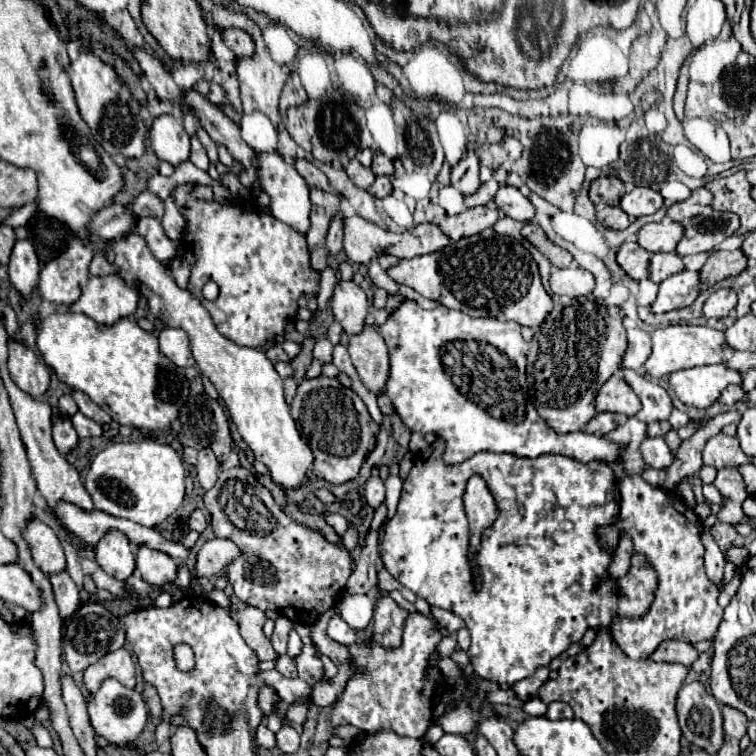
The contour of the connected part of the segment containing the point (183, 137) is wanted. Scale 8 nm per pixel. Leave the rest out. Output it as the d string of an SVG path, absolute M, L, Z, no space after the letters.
M158 116L150 130L150 146L158 160L178 166L190 158L190 136L186 134L182 120Z

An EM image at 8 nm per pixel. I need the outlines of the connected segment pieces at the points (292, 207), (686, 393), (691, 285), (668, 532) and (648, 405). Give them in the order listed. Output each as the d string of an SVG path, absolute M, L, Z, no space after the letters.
M278 152L258 154L258 160L260 160L260 168L256 170L256 176L260 178L264 190L270 196L270 212L272 212L272 216L276 220L296 228L298 232L306 234L308 228L310 228L310 208L312 208L308 184L304 184L304 178L296 172L296 168L292 164L282 162L282 156Z
M722 364L710 366L696 366L688 370L678 370L670 374L670 386L674 394L686 404L694 408L710 408L718 398L720 392L728 384L742 384L744 376L732 368L724 368Z
M682 270L678 274L668 276L660 284L660 292L656 302L652 304L652 312L670 312L676 308L690 306L700 294L700 272L694 270Z
M626 476L620 482L620 516L618 522L606 528L598 530L600 546L604 548L616 548L620 534L628 532L634 542L634 552L640 552L648 558L648 562L656 568L658 572L658 590L656 590L656 600L650 606L650 610L642 618L616 618L612 624L612 638L616 644L622 648L622 652L634 660L644 660L650 658L652 652L658 648L660 642L664 640L682 640L696 644L700 640L710 640L714 638L718 624L722 620L722 608L718 606L718 588L712 584L704 572L704 546L700 540L700 518L694 514L692 508L688 508L682 500L672 496L670 492L664 492L652 484L648 484L642 476Z
M620 366L620 372L642 402L642 408L640 408L640 412L636 412L636 418L646 424L668 420L668 416L672 412L672 400L670 400L668 392L662 386L658 386L656 382L640 376L636 370Z

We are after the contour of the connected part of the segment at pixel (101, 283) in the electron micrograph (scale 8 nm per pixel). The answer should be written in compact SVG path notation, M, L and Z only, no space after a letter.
M118 274L92 276L84 288L80 300L70 304L70 312L82 312L94 318L98 324L112 326L120 318L132 316L138 306L138 290L120 280Z

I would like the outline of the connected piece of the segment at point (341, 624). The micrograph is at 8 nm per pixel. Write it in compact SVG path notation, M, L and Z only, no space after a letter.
M334 616L328 624L328 636L332 640L336 640L338 644L354 644L356 642L356 632L340 618L340 616Z

